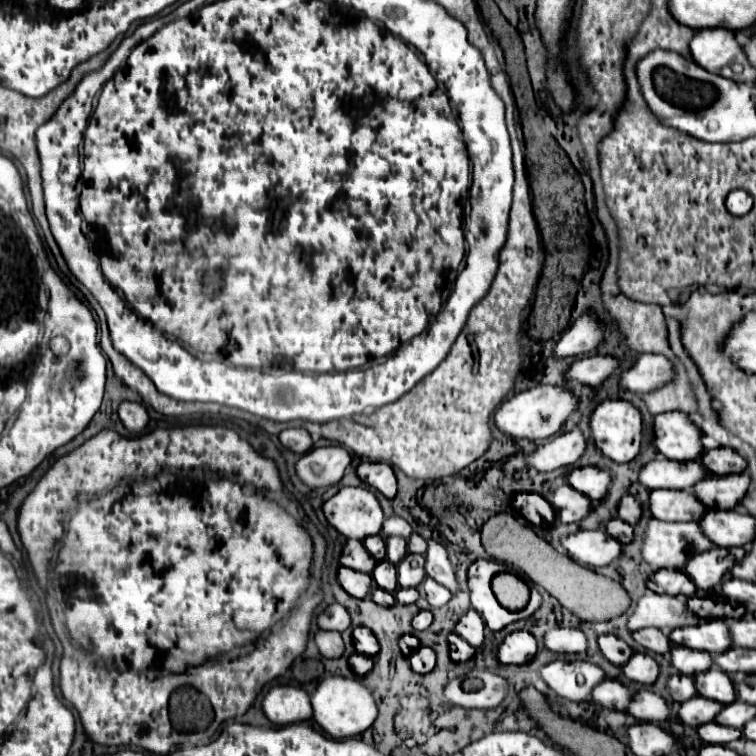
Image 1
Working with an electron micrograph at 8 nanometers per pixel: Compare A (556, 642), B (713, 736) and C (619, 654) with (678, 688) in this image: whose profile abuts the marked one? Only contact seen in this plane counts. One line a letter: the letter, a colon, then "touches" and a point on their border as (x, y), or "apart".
A: apart
B: apart
C: apart

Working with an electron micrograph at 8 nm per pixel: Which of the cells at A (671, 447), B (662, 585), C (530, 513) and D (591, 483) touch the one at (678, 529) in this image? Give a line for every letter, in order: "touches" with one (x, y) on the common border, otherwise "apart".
A: apart
B: touches (668, 568)
C: apart
D: apart

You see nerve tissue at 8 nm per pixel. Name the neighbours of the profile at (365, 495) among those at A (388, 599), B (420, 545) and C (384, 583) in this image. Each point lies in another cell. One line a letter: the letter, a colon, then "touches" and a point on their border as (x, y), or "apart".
A: apart
B: apart
C: apart

